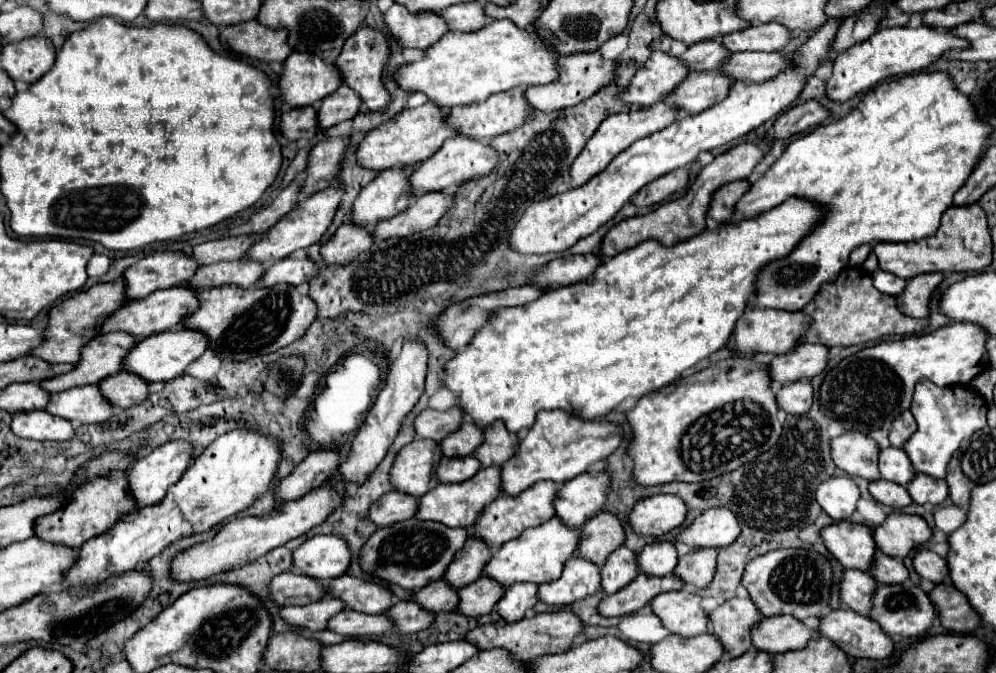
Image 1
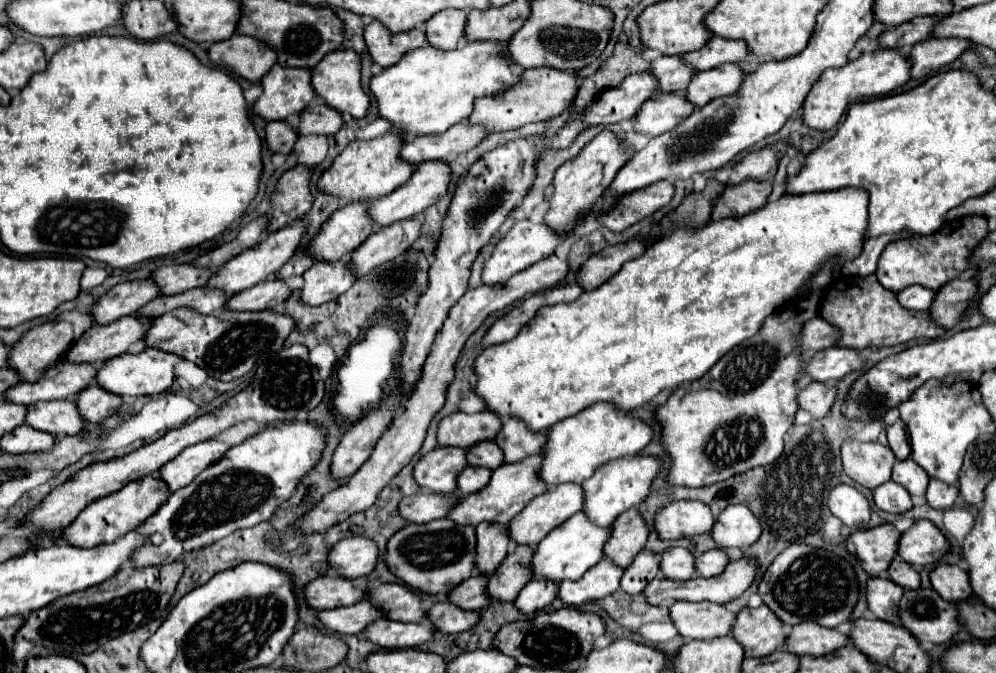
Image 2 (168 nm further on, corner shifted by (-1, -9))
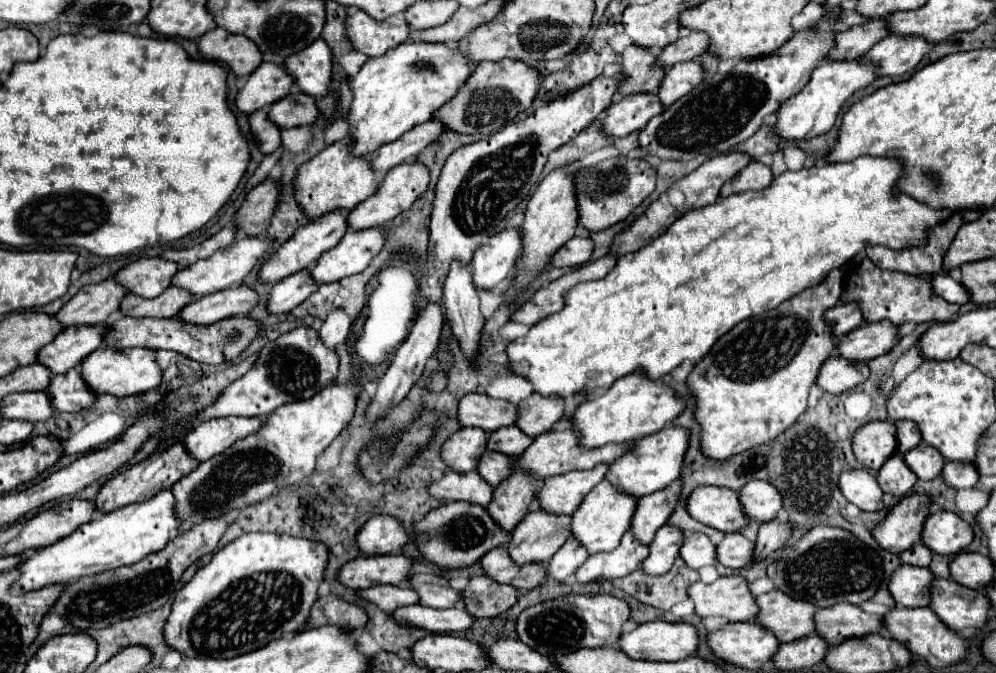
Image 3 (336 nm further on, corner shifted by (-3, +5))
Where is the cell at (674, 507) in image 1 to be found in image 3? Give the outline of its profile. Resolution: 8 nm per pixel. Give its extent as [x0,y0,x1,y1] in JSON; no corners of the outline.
[686,486,752,534]

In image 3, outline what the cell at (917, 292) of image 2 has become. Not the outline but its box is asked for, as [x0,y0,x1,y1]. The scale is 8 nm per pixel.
[934,274,970,304]

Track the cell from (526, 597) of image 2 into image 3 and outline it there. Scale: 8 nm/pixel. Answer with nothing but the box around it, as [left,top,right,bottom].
[548,538,586,582]

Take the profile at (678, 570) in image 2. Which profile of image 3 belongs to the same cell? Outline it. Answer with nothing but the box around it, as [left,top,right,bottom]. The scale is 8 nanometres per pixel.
[680,532,716,570]

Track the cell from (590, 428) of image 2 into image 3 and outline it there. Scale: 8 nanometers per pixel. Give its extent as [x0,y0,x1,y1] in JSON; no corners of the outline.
[576,374,686,448]

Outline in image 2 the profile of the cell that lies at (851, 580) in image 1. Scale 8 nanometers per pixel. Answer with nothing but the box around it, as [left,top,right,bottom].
[866,578,904,622]

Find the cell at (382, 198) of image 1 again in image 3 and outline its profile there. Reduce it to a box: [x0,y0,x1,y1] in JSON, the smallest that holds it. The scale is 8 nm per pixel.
[258,210,348,284]

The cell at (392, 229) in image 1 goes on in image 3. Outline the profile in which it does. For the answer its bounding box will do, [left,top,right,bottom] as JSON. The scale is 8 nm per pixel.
[310,228,384,284]

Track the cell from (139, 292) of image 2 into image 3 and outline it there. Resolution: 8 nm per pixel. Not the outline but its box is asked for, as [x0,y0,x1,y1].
[54,280,126,328]

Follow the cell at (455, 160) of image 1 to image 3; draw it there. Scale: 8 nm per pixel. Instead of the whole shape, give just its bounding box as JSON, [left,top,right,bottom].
[348,162,430,230]

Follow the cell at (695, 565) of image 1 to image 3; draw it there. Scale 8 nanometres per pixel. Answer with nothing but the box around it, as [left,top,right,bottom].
[718,532,754,570]

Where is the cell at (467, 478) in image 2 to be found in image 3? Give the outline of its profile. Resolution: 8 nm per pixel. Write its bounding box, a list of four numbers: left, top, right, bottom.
[478,452,514,486]

